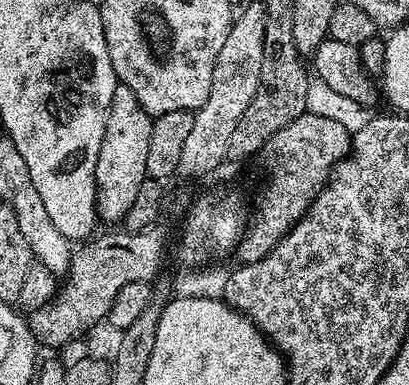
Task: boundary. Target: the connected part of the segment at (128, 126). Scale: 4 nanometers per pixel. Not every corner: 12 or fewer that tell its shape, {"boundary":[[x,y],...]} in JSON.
{"boundary":[[119,86],[97,154],[98,219],[126,221],[153,117]]}

